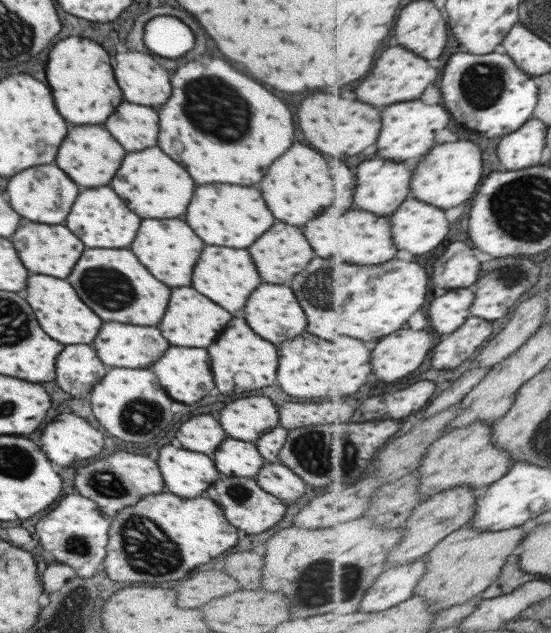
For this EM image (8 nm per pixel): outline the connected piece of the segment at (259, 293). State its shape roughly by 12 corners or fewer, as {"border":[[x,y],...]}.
{"border":[[260,283],[240,317],[274,345],[306,327],[290,287]]}

